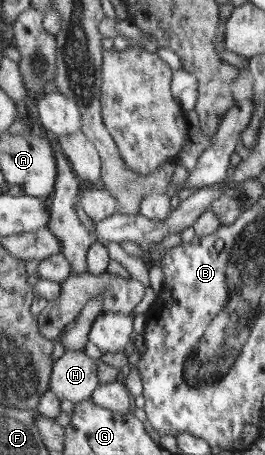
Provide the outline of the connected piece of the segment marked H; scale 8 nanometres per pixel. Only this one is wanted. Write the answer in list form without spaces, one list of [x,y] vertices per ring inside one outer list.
[[[66,350],[56,360],[52,372],[52,393],[62,402],[68,400],[74,404],[91,399],[92,392],[98,388],[96,362],[82,351]]]

